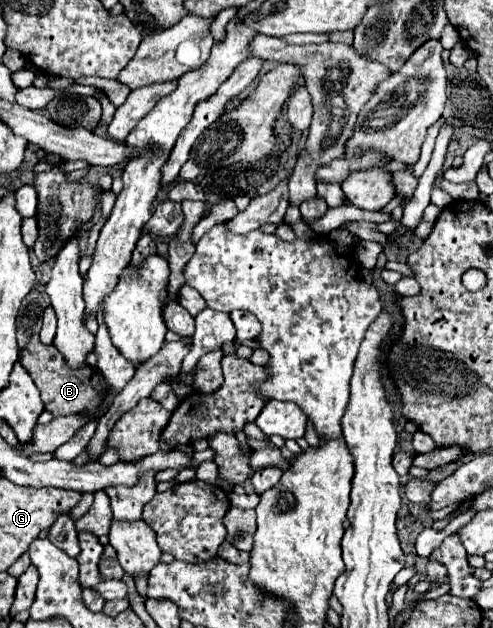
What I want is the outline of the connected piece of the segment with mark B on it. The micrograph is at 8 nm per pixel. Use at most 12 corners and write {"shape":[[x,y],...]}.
{"shape":[[34,334],[20,350],[52,416],[90,412],[98,370],[70,370],[56,346]]}

